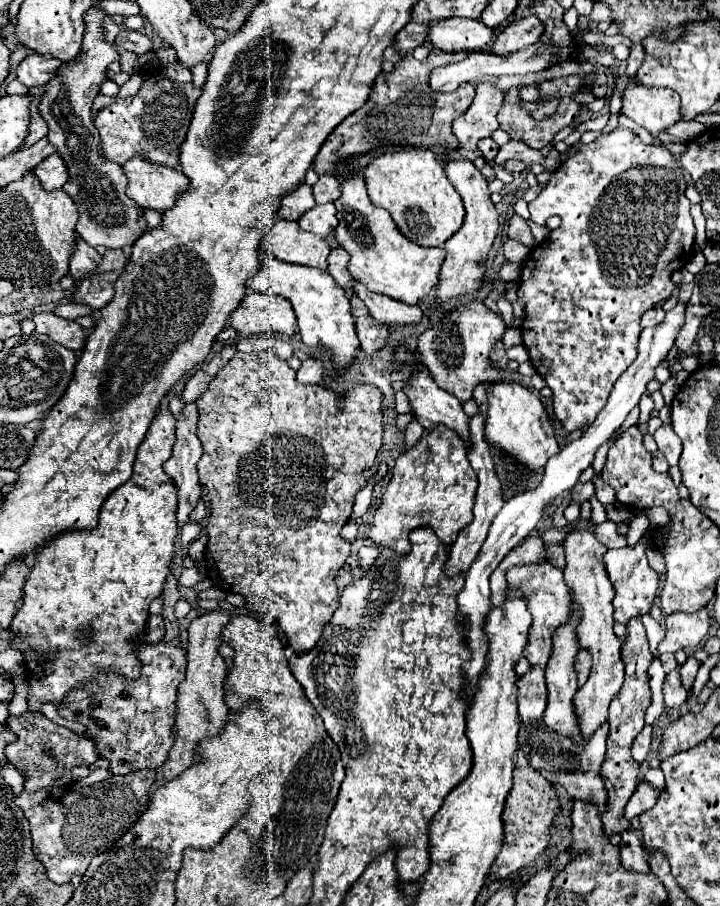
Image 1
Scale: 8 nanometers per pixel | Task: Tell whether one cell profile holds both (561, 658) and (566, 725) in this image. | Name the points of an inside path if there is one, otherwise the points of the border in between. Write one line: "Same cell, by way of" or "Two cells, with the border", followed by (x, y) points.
Same cell, by way of (564, 692)

